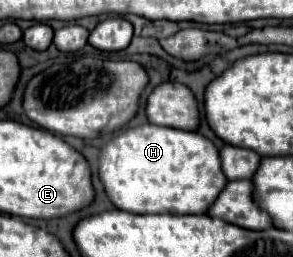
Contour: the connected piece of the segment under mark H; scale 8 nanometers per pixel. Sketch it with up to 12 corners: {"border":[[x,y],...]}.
{"border":[[113,134],[99,176],[133,214],[205,214],[229,182],[209,138]]}

